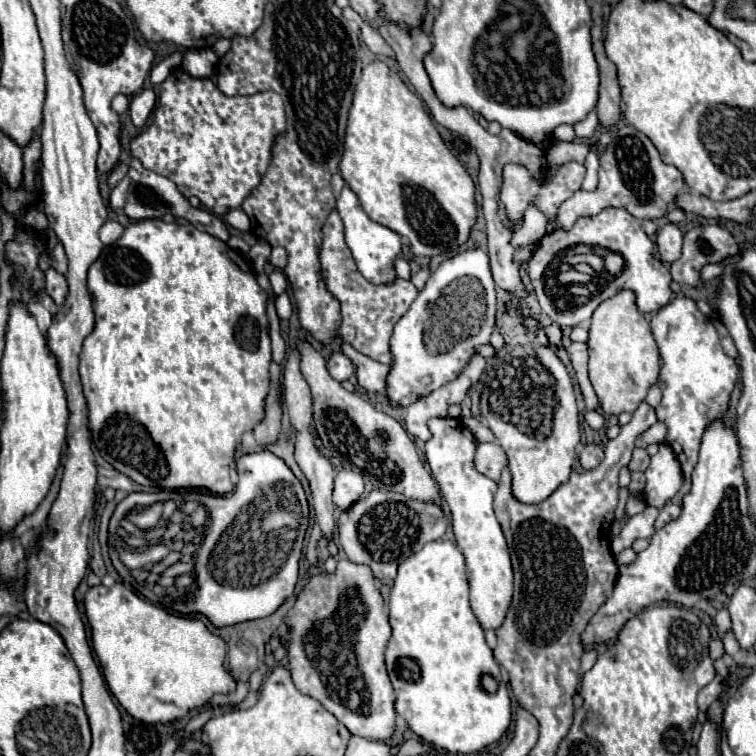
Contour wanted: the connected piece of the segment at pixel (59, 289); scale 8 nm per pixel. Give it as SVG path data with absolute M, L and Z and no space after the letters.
M47 268L45 272L45 292L55 300L57 306L61 306L65 302L65 296L67 296L67 280L63 274L59 274L55 268Z

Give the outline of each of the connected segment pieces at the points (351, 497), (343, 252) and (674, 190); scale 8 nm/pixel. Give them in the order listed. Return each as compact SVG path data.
M341 470L335 476L335 488L333 488L333 504L339 510L349 508L351 504L355 504L361 494L365 492L365 482L361 480L361 476L357 476L355 472L349 470Z
M337 210L329 214L323 226L323 246L321 246L319 260L321 260L321 274L325 286L339 300L341 306L341 324L337 326L337 336L343 342L351 344L353 348L357 348L361 354L381 364L391 364L389 338L393 326L415 300L417 288L411 284L411 280L403 280L399 276L395 276L395 280L389 284L373 284L367 278L363 278L363 274L355 266L351 250L343 240L343 224Z
M625 124L625 132L621 130L613 132L613 142L605 148L605 152L601 152L599 160L601 160L601 168L599 168L597 190L575 192L557 212L555 222L559 228L571 228L579 216L597 214L601 212L601 208L607 208L607 206L625 208L629 214L641 220L661 218L665 216L669 204L685 186L681 172L675 166L665 164L657 148L653 146L653 142L629 124Z

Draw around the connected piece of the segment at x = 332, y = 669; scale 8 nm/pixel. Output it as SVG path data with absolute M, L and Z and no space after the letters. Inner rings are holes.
M341 558L335 572L313 574L287 618L287 660L295 688L321 702L353 736L387 740L395 726L395 692L383 660L391 624L371 568Z

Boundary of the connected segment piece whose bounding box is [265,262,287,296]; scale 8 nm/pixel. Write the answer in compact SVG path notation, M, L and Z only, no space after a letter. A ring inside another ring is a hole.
M269 262L266 263L265 266L266 271L268 272L269 280L272 286L272 289L276 296L286 291L287 288L287 280L285 275L281 270L274 268L270 265Z

